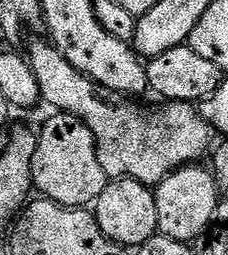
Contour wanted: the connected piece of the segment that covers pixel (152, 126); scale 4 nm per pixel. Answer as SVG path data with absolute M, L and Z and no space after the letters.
M49 39L34 40L28 51L28 63L32 74L36 74L36 86L40 86L41 103L51 104L58 112L67 112L80 118L92 130L96 158L100 158L100 166L104 166L104 174L110 180L128 179L141 184L157 186L168 174L187 166L199 163L202 155L205 157L211 151L210 136L212 129L206 123L201 111L194 104L179 104L177 102L154 102L151 108L137 104L137 99L113 92L96 82L89 80L80 70L76 70L56 50Z

